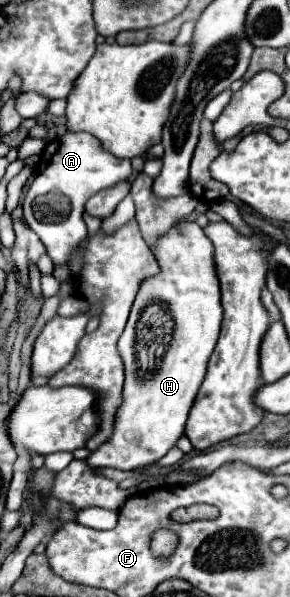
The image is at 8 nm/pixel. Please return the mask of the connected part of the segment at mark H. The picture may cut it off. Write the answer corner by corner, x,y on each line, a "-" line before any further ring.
196,222
176,224
168,234
156,242
156,260
160,264
160,276
142,282
138,296
134,300
128,324
118,340
118,350
126,366
124,382
124,404
118,408
114,434
98,450
86,458
94,468
116,468
116,470
136,470
158,462
176,440
184,434
184,424
196,392
204,380
208,358
216,346
222,322
220,306
220,284
214,264
214,246
206,238
204,230

